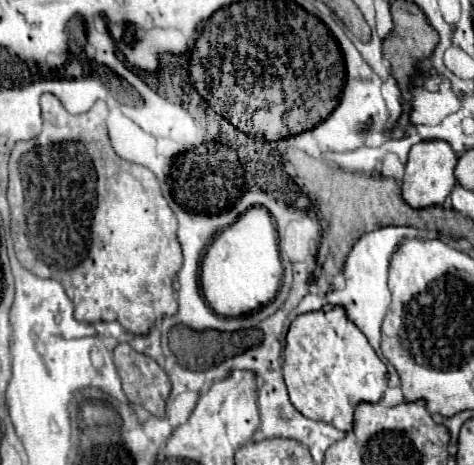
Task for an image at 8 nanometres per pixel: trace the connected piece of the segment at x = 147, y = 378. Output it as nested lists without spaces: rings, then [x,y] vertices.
[[[120,343],[114,349],[114,363],[128,401],[142,405],[156,417],[164,417],[172,387],[166,371],[152,357],[134,351],[128,343]]]

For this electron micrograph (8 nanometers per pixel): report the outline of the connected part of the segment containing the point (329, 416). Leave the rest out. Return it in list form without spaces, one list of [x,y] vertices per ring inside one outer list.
[[[324,305],[320,311],[298,315],[286,335],[284,347],[284,381],[292,405],[308,419],[332,423],[340,431],[350,431],[354,423],[354,409],[358,403],[378,403],[388,389],[386,365],[380,361],[364,333],[346,317],[344,307]]]

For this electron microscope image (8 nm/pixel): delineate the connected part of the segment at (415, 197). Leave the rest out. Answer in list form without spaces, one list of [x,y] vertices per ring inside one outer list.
[[[434,139],[434,141],[420,141],[420,143],[412,145],[408,163],[406,163],[404,181],[402,181],[404,201],[414,209],[442,205],[456,185],[456,177],[454,177],[456,163],[458,163],[458,157],[456,157],[454,149],[450,147],[450,143],[446,143],[446,141]]]

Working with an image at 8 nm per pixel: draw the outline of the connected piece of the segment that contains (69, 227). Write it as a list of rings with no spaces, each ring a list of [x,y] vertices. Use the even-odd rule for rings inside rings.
[[[48,93],[42,95],[40,105],[44,125],[40,135],[34,139],[40,163],[36,169],[40,169],[40,179],[36,177],[30,181],[30,189],[26,191],[28,241],[36,253],[36,263],[44,267],[44,277],[60,279],[68,297],[76,305],[74,317],[78,321],[118,321],[126,331],[146,335],[158,317],[176,313],[178,301],[172,289],[172,281],[182,267],[176,219],[160,193],[156,175],[142,165],[118,159],[106,133],[108,111],[104,101],[98,101],[84,115],[70,115],[64,111],[60,101]],[[54,143],[58,143],[58,161],[62,161],[60,165],[64,165],[64,171],[68,171],[64,175],[56,175],[52,169]]]

